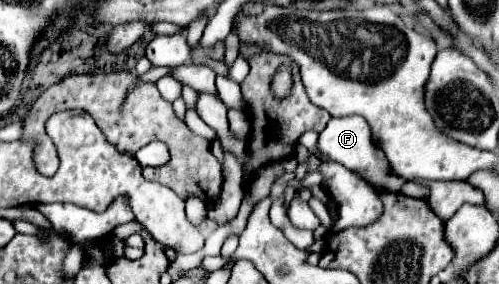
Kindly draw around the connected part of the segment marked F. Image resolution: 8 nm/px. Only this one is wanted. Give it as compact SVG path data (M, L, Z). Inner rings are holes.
M349 115L349 117L339 117L339 119L333 117L327 123L327 127L323 129L323 133L319 135L319 151L323 155L331 157L333 161L339 161L349 171L355 171L365 181L371 181L373 187L379 187L383 191L399 191L405 185L405 179L391 173L391 167L389 167L385 153L379 151L379 147L373 143L371 133L369 133L369 125L359 115Z

